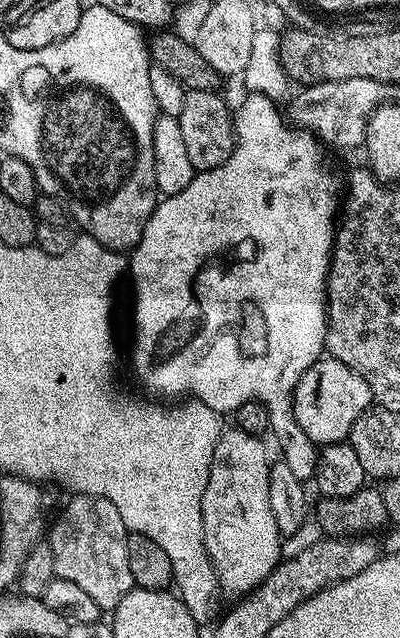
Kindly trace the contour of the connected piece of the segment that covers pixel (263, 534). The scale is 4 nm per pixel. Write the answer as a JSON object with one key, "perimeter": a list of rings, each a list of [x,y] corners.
{"perimeter":[[[235,427],[225,428],[216,441],[206,491],[202,491],[202,527],[208,558],[216,572],[217,586],[223,592],[225,589],[226,592],[233,593],[236,599],[257,589],[282,560],[282,536],[270,509],[267,487],[270,458],[268,459],[268,453],[260,441],[263,440],[255,433],[247,433]]]}

